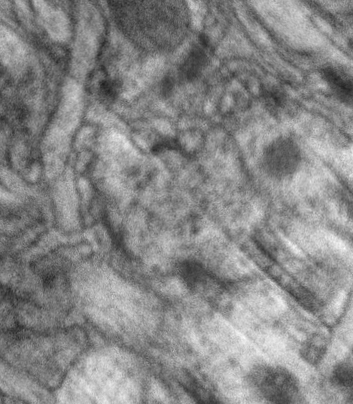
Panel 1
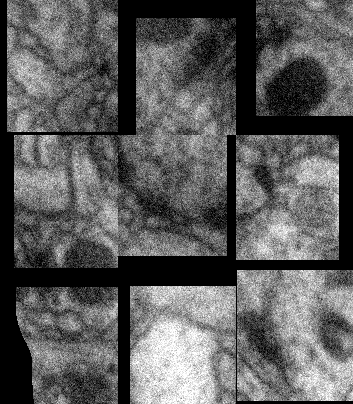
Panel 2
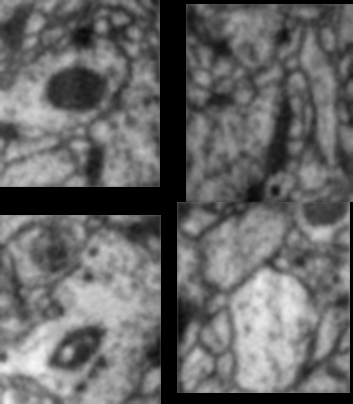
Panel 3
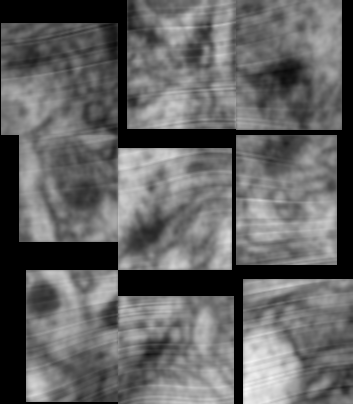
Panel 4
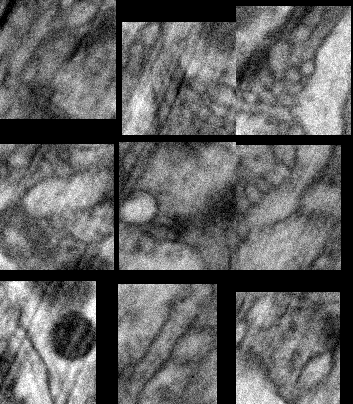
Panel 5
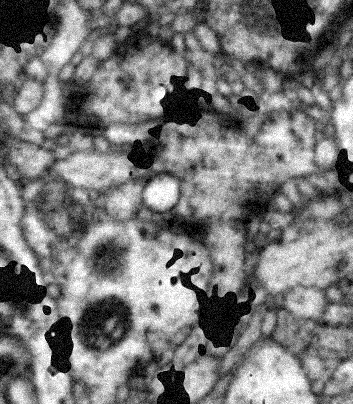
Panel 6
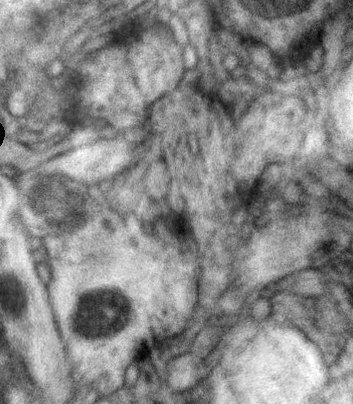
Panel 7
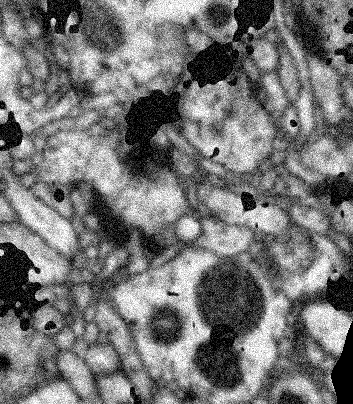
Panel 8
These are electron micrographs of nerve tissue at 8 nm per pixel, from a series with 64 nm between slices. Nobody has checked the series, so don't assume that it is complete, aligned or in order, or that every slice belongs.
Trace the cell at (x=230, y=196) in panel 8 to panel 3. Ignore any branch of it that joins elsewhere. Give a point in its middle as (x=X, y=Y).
(x=48, y=168)

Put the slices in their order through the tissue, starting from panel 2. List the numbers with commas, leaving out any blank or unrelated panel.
2, 3, 1, 4, 7, 6, 5, 8

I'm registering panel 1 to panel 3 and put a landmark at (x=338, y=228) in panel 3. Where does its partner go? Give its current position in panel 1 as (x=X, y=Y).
(x=38, y=304)

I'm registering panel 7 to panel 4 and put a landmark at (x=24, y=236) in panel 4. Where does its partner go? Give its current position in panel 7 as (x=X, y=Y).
(x=0, y=254)

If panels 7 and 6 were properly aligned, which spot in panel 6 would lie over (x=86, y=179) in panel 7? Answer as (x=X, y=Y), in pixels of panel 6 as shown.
(x=86, y=189)

